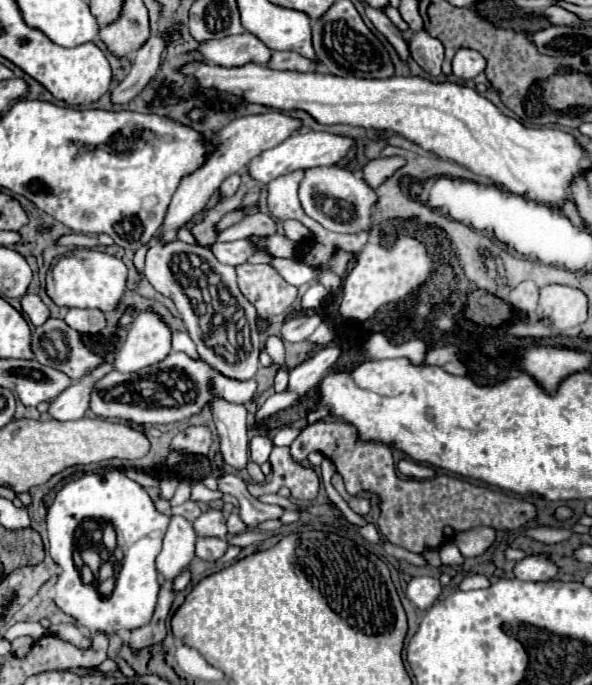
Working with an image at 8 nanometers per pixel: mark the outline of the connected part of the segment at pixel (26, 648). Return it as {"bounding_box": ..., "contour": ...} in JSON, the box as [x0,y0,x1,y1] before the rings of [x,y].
{"bounding_box":[12,636,34,658],"contour":[[[20,636],[16,638],[14,642],[12,642],[12,654],[14,656],[18,656],[18,658],[22,658],[22,656],[26,656],[34,645],[34,640],[30,636]]]}

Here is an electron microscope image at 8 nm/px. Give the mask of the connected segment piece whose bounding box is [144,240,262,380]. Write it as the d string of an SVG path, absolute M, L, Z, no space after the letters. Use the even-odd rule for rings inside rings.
M156 240L146 252L144 276L160 294L172 298L200 358L230 378L248 380L256 374L262 346L256 328L256 310L238 290L234 266L220 264L210 248L180 240L166 244ZM224 292L232 298L226 298Z

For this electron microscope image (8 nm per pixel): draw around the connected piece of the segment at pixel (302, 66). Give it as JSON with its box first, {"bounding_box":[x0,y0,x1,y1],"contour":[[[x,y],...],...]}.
{"bounding_box":[268,52,318,72],"contour":[[[274,52],[272,62],[268,62],[274,70],[298,70],[298,72],[316,72],[318,62],[300,56],[298,52]]]}

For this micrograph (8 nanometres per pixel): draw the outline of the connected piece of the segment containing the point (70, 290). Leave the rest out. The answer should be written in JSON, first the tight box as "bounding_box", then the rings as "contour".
{"bounding_box":[46,248,128,312],"contour":[[[78,248],[62,258],[50,268],[46,276],[46,294],[58,306],[66,308],[100,308],[104,312],[116,308],[124,290],[126,290],[128,270],[124,262],[116,256],[110,256],[100,250]]]}

